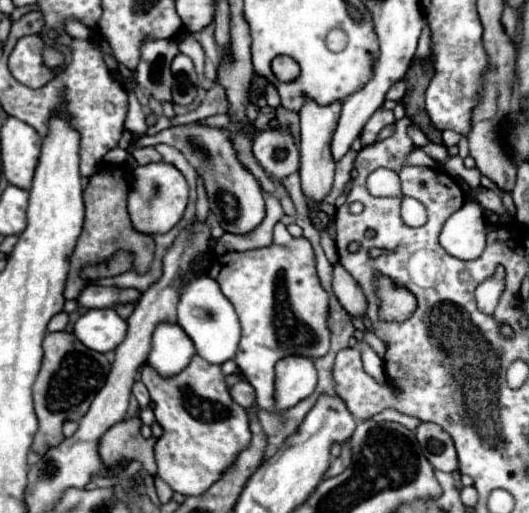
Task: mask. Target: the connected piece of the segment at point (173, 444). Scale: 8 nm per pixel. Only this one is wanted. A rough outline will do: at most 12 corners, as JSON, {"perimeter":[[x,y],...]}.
{"perimeter":[[198,354],[142,370],[158,476],[200,496],[248,448],[248,412]]}

